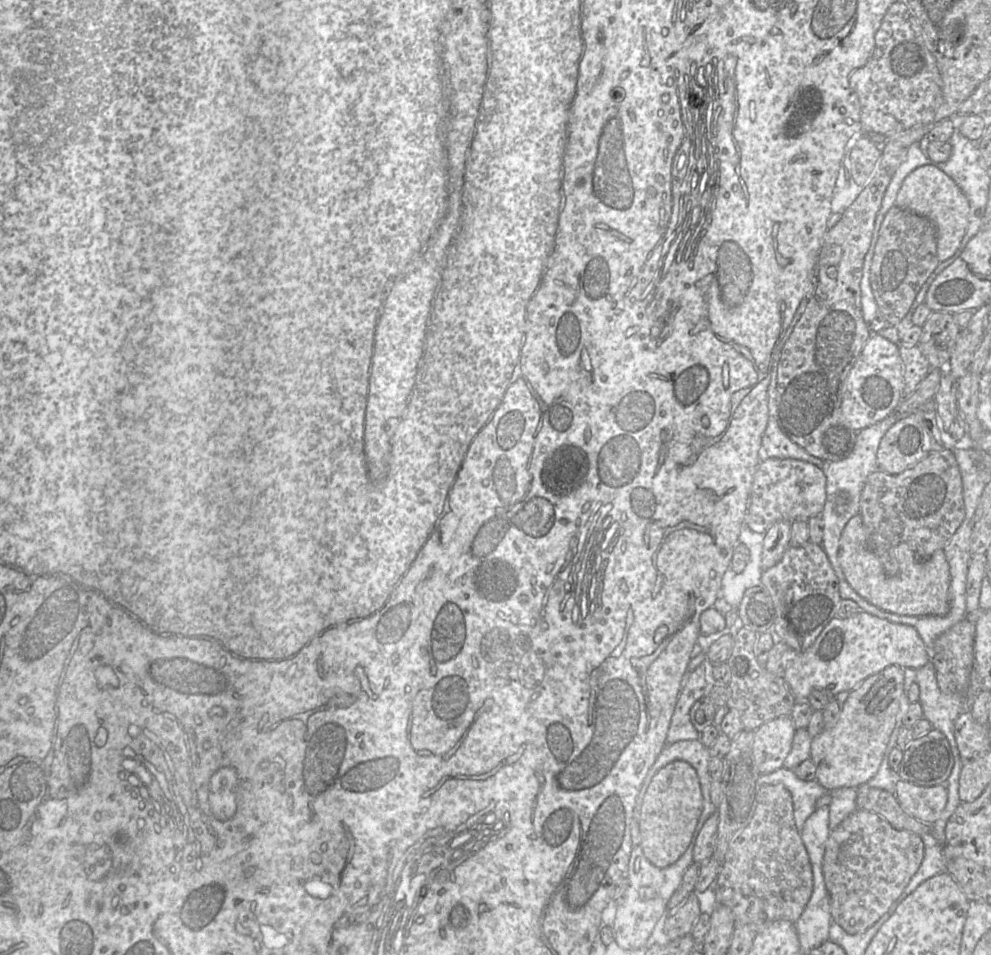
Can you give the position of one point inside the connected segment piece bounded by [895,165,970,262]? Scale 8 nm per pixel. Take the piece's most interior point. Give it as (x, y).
(928, 191)

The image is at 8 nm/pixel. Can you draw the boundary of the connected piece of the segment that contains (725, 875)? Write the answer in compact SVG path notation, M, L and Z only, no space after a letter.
M763 785L756 799L751 822L729 844L715 891L717 904L732 910L734 928L749 926L758 933L777 920L795 924L811 898L814 881L809 855L795 825L789 791L783 785Z

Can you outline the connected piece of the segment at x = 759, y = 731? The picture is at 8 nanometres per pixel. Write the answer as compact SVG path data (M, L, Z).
M787 716L766 722L754 731L753 758L760 775L783 767L791 751L796 728Z

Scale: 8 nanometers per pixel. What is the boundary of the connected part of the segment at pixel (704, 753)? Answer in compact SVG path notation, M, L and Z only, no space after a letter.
M684 740L667 744L658 755L656 761L649 769L649 774L642 784L641 790L636 798L634 811L641 811L644 795L655 774L663 767L674 761L685 761L689 763L697 772L701 792L703 796L703 810L693 836L698 836L705 821L714 813L713 803L710 798L710 785L712 778L708 771L710 759L709 749L707 749L699 740Z

